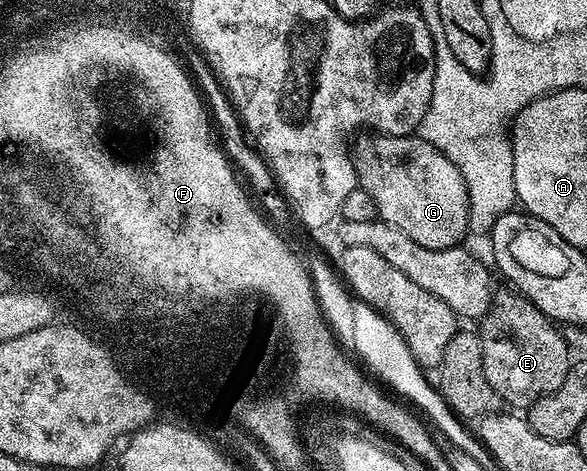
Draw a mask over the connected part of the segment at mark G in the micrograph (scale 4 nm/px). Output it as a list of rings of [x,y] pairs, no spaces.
[[[360,135],[354,141],[354,160],[356,179],[359,188],[364,189],[370,199],[374,199],[379,220],[410,235],[422,247],[444,249],[461,244],[468,233],[468,188],[462,179],[462,171],[434,148],[429,141],[419,135],[407,137],[389,137],[387,135]]]

